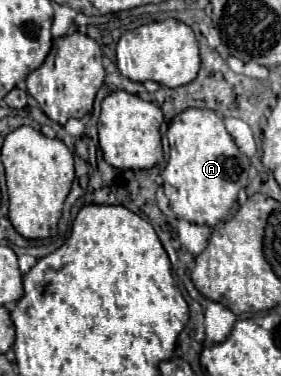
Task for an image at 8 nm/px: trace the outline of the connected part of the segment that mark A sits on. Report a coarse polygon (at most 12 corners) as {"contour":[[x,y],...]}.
{"contour":[[189,108],[169,122],[161,172],[177,218],[217,226],[249,158],[223,120]]}

